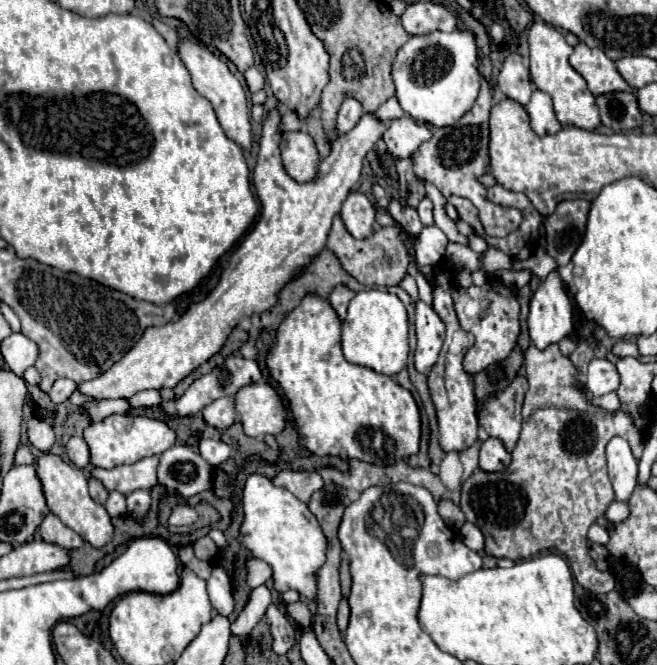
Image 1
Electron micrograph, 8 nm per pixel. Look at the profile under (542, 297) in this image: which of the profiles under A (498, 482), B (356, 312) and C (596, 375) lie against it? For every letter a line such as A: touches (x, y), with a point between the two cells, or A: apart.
A: touches (545, 348)
B: apart
C: apart

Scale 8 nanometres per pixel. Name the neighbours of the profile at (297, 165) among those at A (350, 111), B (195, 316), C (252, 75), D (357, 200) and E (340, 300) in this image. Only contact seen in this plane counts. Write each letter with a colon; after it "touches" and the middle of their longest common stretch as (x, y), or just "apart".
A: apart
B: touches (287, 171)
C: apart
D: apart
E: apart

